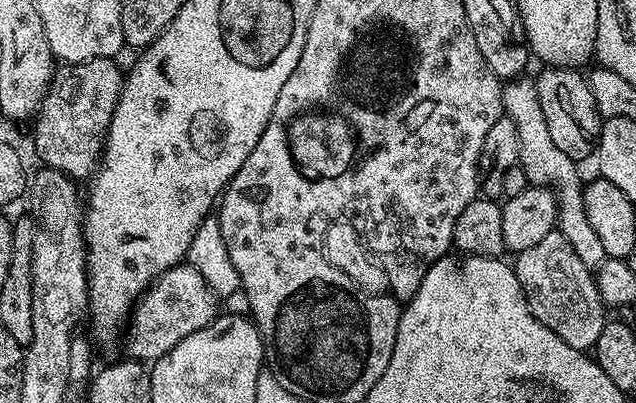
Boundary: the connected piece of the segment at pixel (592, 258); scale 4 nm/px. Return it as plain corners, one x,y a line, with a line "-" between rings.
519,77
510,80
501,92
501,105
504,114
515,121
520,139
519,169
522,170
525,181
532,186
553,188
558,196
557,229
571,242
572,248
578,254
583,265
595,271
608,255
596,236
591,221
587,219
584,203
584,188
577,177
578,164
568,157
561,149
556,148
551,133
547,131
547,121
544,120
543,107
539,104
536,82
529,77

